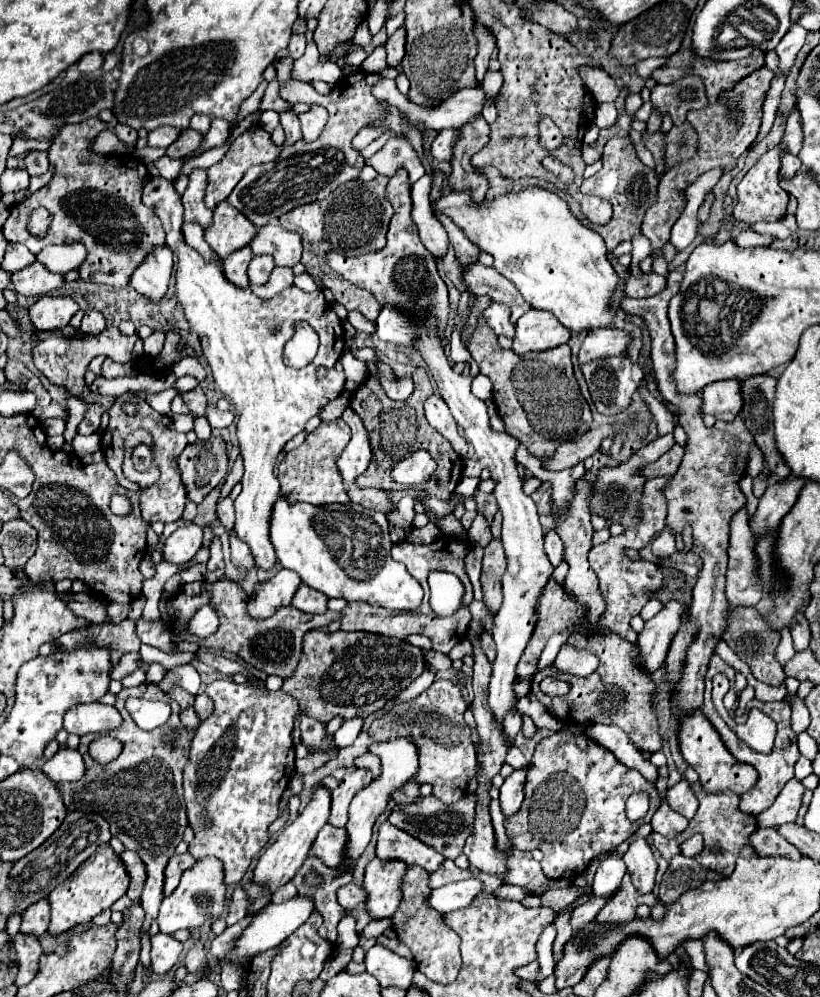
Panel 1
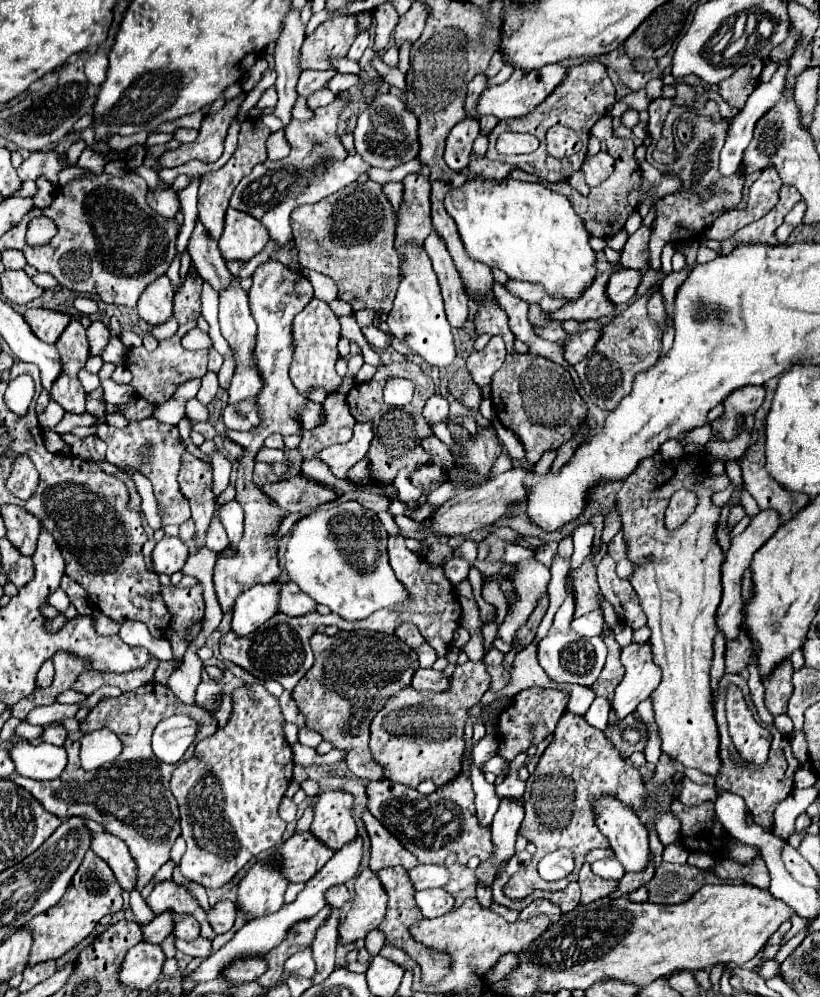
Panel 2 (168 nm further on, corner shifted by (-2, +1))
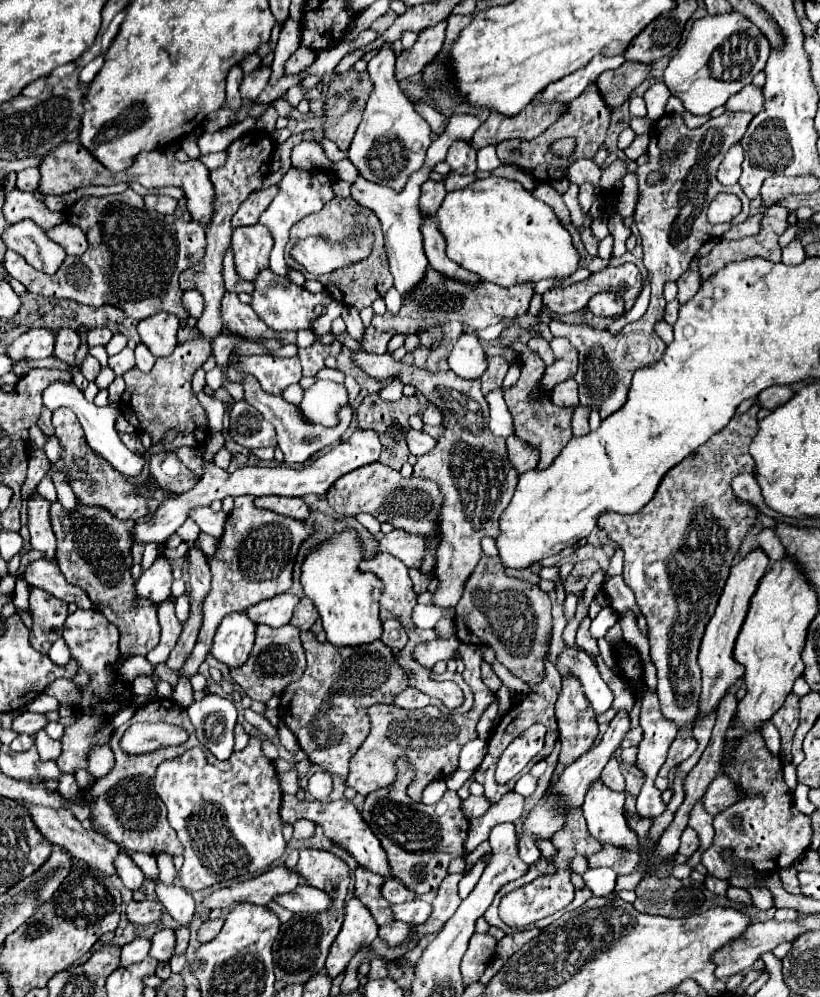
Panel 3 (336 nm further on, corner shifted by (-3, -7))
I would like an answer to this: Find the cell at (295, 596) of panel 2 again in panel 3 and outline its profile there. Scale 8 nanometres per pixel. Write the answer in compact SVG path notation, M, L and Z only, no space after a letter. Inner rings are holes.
M285 592L275 598L263 600L263 604L255 604L255 606L247 608L245 612L255 624L267 624L271 628L279 628L291 620L297 602L299 602L297 596Z

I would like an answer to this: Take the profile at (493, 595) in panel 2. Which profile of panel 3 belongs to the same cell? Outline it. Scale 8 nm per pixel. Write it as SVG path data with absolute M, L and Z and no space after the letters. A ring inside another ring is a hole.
M502 685L501 688L497 691L497 695L499 697L499 708L498 708L498 714L499 719L506 714L508 710L512 707L511 698L509 696L509 690L506 686Z

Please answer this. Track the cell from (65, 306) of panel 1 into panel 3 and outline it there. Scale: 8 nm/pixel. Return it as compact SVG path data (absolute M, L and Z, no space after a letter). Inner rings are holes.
M29 328L25 334L13 340L13 344L7 348L7 356L13 362L21 360L41 360L53 356L53 344L55 334L47 328Z

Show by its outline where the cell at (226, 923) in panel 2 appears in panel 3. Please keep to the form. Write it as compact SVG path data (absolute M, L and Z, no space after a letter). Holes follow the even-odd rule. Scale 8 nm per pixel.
M217 918L217 920L209 920L209 922L203 922L201 928L197 930L197 940L203 944L203 942L209 942L213 940L223 928L223 920Z

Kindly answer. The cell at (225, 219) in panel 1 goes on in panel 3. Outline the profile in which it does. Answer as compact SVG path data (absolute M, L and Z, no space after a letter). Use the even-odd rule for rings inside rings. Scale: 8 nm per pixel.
M255 224L233 230L233 252L237 274L243 280L253 282L257 274L269 268L269 252L273 248L271 234L265 226Z

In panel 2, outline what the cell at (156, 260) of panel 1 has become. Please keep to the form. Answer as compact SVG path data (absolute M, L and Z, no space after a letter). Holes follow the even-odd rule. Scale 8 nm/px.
M166 274L158 276L140 294L140 300L138 300L140 318L150 322L152 326L166 322L172 316L172 298L174 298L174 292L172 292L170 278Z

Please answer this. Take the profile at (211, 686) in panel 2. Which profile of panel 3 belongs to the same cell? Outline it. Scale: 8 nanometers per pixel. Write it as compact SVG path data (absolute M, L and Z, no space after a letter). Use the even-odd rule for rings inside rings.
M207 694L187 708L187 712L203 748L217 760L229 760L233 754L233 728L237 722L235 704L227 698Z

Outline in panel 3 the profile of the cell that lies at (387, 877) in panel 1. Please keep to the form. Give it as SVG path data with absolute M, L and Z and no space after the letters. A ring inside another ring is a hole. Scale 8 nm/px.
M355 898L347 900L341 932L335 938L329 958L325 962L327 976L329 978L339 976L347 968L349 960L357 954L357 950L371 944L371 940L375 940L377 930L379 930L379 926L375 924L375 920L367 912L367 908L363 908L363 904L359 904L359 900L355 900Z

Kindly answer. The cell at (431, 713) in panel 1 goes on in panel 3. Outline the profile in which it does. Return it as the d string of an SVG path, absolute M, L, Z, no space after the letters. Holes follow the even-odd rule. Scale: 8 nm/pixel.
M461 644L459 652L461 652L461 658L465 664L463 680L469 684L469 688L474 694L473 710L467 714L441 714L441 710L435 706L425 706L419 710L403 710L403 708L395 708L391 704L375 704L371 708L367 708L367 714L371 720L371 730L369 730L369 736L365 738L365 742L361 744L361 748L351 758L349 774L343 780L347 788L353 788L359 794L367 796L373 790L391 784L391 780L395 778L395 768L393 768L395 758L399 754L407 754L413 768L417 770L413 784L407 788L407 794L413 802L421 802L421 794L431 780L447 778L449 774L453 774L457 770L457 758L461 752L461 748L457 748L457 746L465 746L469 740L477 738L476 726L481 714L487 710L487 706L495 698L495 694L483 684L481 678L473 678L473 674L479 674L479 666L483 662L479 648L471 648L471 644Z

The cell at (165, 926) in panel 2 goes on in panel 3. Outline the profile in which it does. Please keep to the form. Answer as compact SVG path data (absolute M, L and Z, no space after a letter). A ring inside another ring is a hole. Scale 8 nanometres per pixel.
M137 938L137 940L133 940L131 944L127 944L127 946L121 950L119 968L127 968L127 966L131 966L131 964L141 962L141 960L147 956L147 948L151 948L149 938Z

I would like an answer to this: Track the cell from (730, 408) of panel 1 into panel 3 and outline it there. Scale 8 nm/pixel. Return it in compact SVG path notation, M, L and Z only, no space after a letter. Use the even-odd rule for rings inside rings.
M771 386L767 390L763 390L757 398L757 404L761 408L767 408L767 410L775 410L779 406L783 406L787 400L791 400L793 396L793 390L791 386Z

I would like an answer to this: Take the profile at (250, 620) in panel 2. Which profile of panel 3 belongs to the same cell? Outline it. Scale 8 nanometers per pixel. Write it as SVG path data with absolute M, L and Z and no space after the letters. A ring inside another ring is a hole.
M233 612L231 616L225 616L223 622L219 624L209 654L217 662L233 670L247 662L253 650L253 640L255 624L249 620L245 612Z

